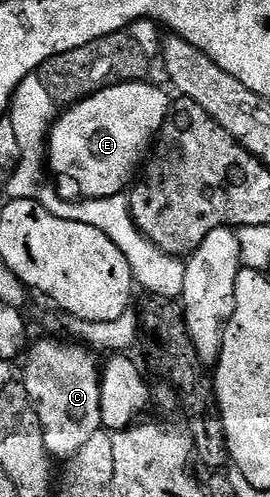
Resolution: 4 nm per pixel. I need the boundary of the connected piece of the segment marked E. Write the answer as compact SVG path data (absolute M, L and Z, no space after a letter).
M126 81L123 85L110 85L107 89L101 89L99 93L84 98L78 104L69 106L63 112L66 114L63 117L61 114L51 125L48 138L48 169L56 182L58 194L65 201L95 201L116 197L135 180L172 108L171 98L166 98L165 91L150 84L146 81Z

